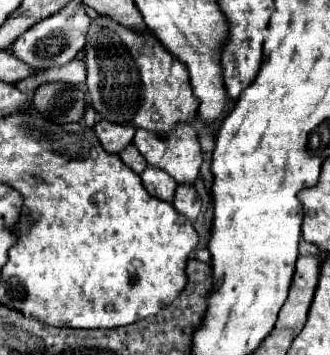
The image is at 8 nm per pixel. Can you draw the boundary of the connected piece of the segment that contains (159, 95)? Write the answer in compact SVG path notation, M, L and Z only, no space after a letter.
M99 17L89 27L85 65L91 105L111 123L169 133L177 123L191 123L197 117L199 99L191 91L187 67L153 35L137 35L109 17Z

